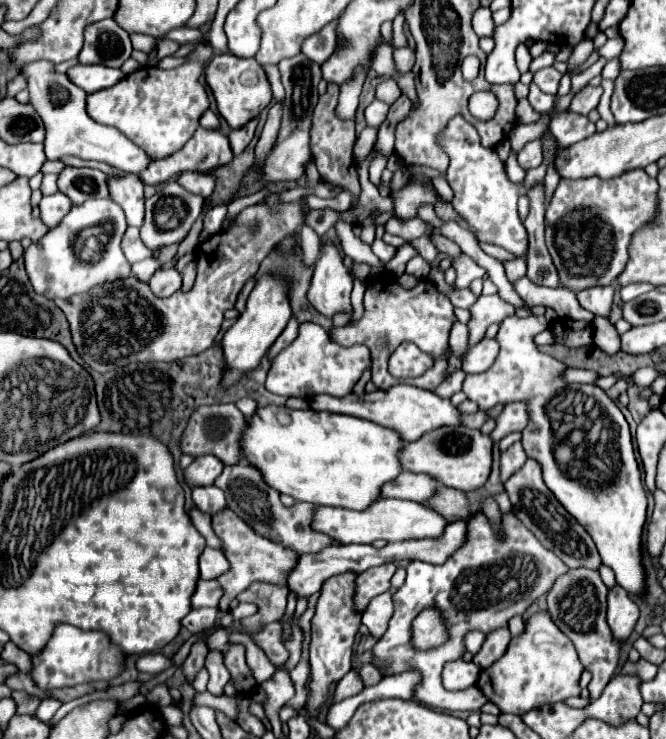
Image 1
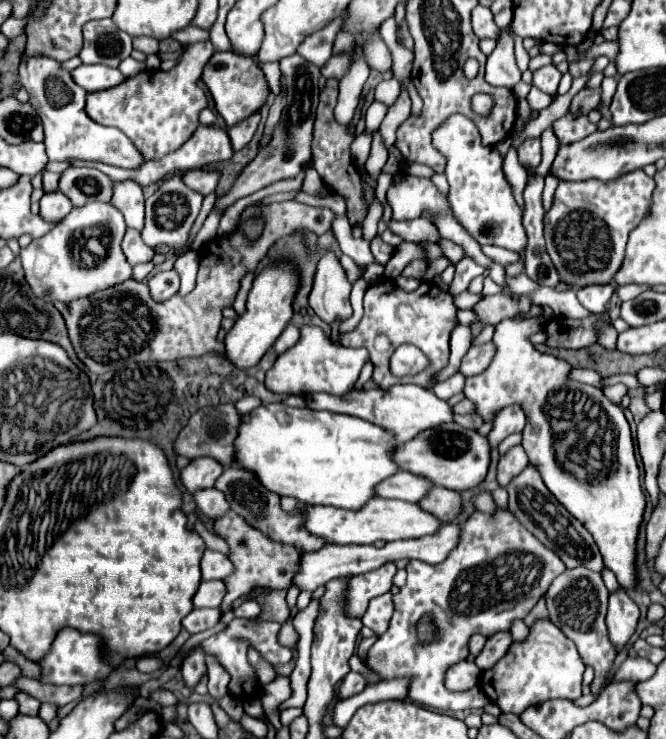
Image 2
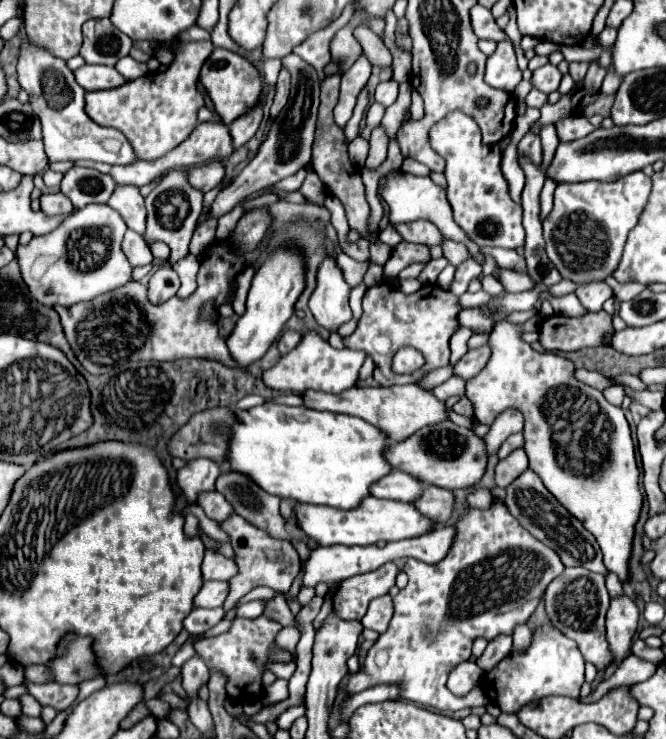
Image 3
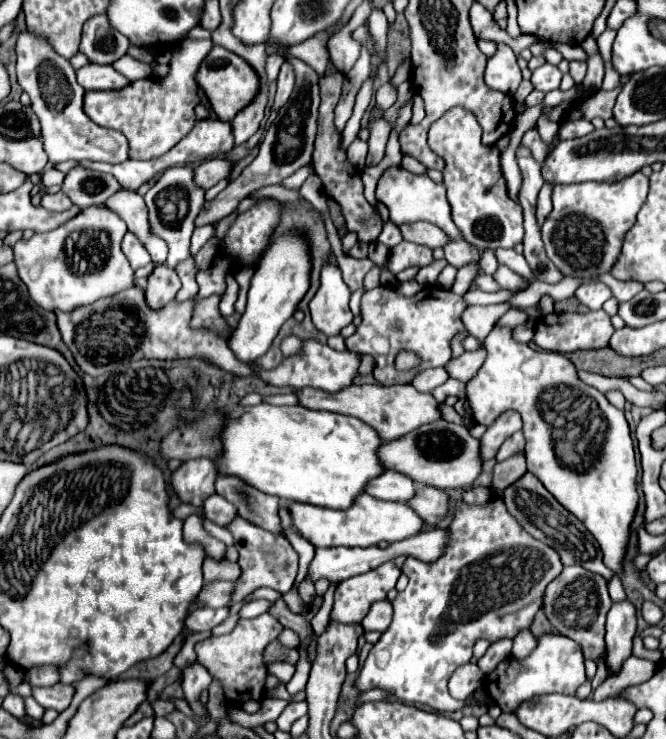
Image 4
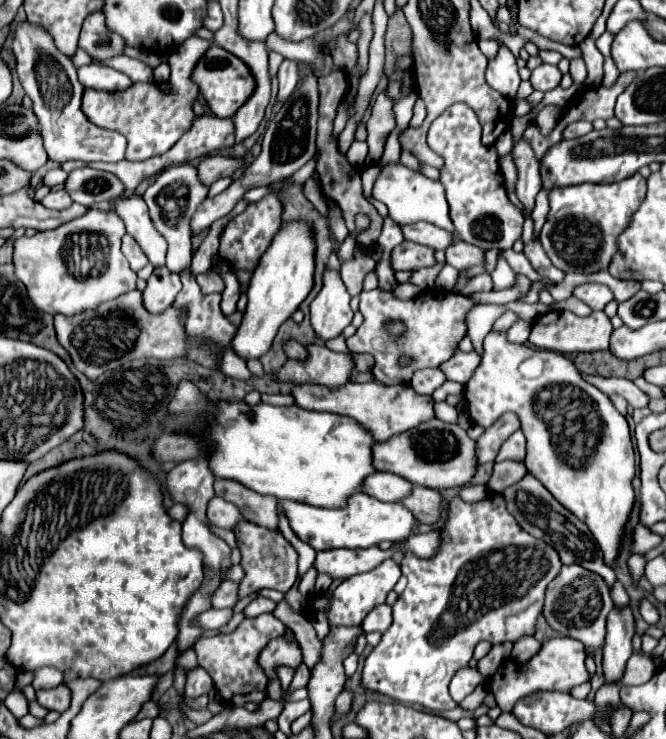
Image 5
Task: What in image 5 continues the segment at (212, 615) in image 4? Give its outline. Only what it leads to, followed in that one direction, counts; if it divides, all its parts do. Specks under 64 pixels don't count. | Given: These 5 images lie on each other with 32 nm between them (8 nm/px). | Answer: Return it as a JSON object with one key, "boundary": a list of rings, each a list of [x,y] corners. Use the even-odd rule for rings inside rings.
{"boundary":[[[226,608],[226,610],[208,610],[208,612],[204,612],[204,614],[198,618],[198,622],[202,624],[204,630],[206,630],[206,626],[208,626],[208,630],[216,630],[216,628],[226,626],[226,624],[230,622],[232,614],[234,614],[234,612],[232,612],[230,608]]]}

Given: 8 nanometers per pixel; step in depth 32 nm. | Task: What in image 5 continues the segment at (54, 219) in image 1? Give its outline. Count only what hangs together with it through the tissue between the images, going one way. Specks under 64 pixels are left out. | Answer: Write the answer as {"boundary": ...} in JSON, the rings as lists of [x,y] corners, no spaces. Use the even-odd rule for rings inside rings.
{"boundary":[[[60,188],[60,190],[54,190],[54,192],[46,194],[42,198],[42,204],[46,208],[52,208],[52,210],[64,210],[64,208],[68,208],[72,204],[72,198],[68,196],[68,192],[64,188]]]}

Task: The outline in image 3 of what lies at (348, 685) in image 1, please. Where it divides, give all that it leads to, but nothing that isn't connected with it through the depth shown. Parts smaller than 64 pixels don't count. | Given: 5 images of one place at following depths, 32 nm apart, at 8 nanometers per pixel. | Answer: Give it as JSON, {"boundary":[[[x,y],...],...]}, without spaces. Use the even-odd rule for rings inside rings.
{"boundary":[[[494,500],[488,510],[466,510],[458,518],[454,528],[456,536],[444,560],[440,560],[438,564],[426,564],[408,558],[408,562],[404,564],[404,572],[408,574],[408,586],[394,596],[394,618],[388,630],[380,634],[380,638],[368,650],[360,676],[350,676],[350,692],[362,692],[364,688],[372,688],[378,684],[394,684],[400,688],[402,700],[416,702],[420,707],[435,712],[454,712],[462,708],[486,706],[489,703],[488,696],[479,686],[464,698],[452,696],[452,692],[446,688],[448,674],[458,664],[470,660],[472,642],[476,638],[494,640],[500,634],[512,636],[518,624],[526,624],[528,618],[534,614],[536,604],[542,598],[546,586],[556,576],[560,576],[564,564],[560,562],[560,556],[552,552],[552,548],[544,546],[528,530],[524,530],[518,520],[508,512],[508,508],[498,500]]]}

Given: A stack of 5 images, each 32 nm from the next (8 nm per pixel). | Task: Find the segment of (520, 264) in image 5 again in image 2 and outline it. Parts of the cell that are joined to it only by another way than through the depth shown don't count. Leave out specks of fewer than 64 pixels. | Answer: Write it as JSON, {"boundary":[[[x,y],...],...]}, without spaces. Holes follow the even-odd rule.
{"boundary":[[[482,246],[482,252],[492,258],[494,262],[498,262],[500,266],[510,266],[514,262],[520,260],[520,256],[516,252],[510,252],[506,248],[498,248],[498,246]]]}

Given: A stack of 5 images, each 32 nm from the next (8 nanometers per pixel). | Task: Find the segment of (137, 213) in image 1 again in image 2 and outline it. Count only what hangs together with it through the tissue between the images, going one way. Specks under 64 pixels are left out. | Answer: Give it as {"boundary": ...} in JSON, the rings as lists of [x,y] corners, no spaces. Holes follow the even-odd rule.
{"boundary":[[[132,180],[114,184],[114,194],[110,202],[122,212],[128,228],[140,232],[144,228],[144,196],[142,196],[142,188],[130,182]]]}

